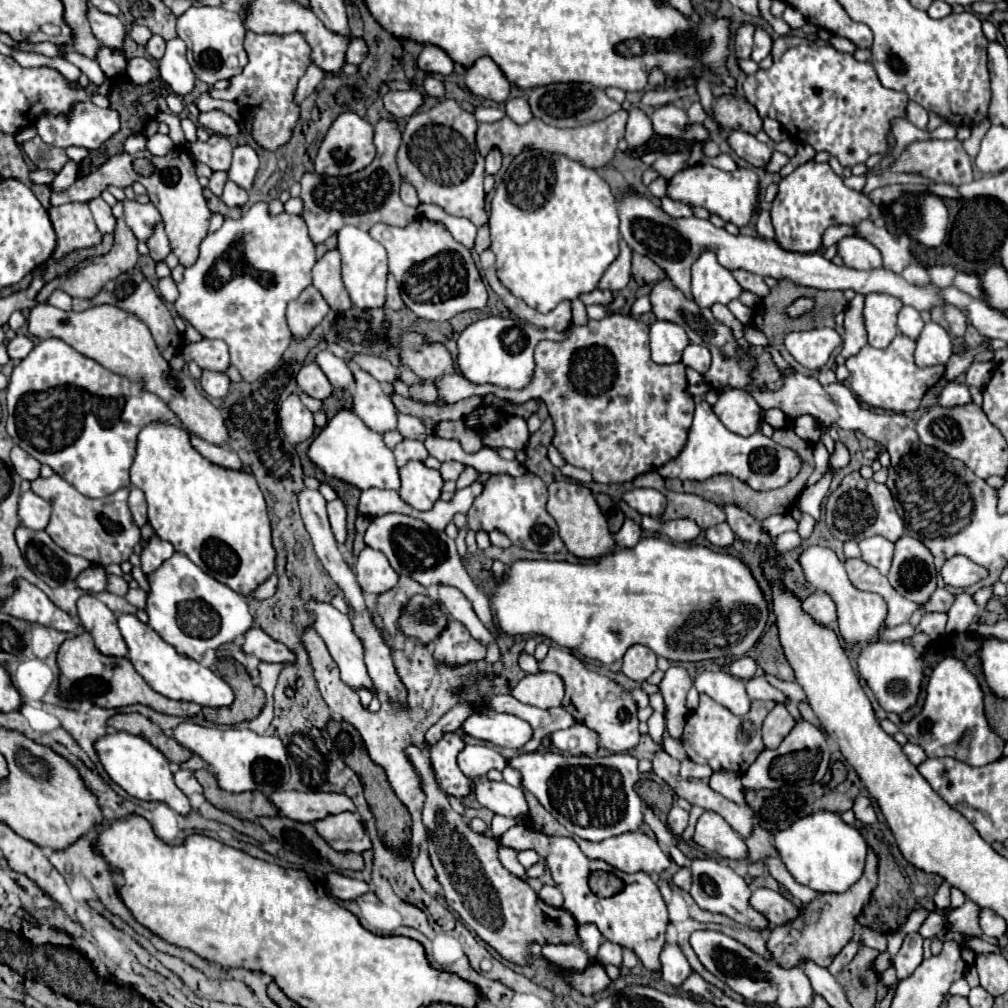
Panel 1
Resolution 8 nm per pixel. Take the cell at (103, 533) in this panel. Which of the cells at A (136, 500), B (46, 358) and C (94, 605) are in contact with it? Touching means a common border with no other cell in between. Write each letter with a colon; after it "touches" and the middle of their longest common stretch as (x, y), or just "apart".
A: touches (130, 509)
B: touches (83, 493)
C: apart

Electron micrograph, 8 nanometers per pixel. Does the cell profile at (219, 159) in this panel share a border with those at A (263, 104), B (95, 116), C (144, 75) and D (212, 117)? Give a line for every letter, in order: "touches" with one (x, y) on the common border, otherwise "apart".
A: apart
B: apart
C: apart
D: touches (222, 136)

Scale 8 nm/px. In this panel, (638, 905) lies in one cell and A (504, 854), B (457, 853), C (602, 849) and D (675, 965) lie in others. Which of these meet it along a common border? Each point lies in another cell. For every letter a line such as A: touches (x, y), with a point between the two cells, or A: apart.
A: touches (510, 847)
B: touches (571, 915)
C: touches (608, 863)
D: touches (659, 956)

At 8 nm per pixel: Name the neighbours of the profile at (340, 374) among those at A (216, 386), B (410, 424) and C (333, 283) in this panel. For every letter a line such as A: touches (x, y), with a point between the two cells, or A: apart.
A: apart
B: apart
C: apart

